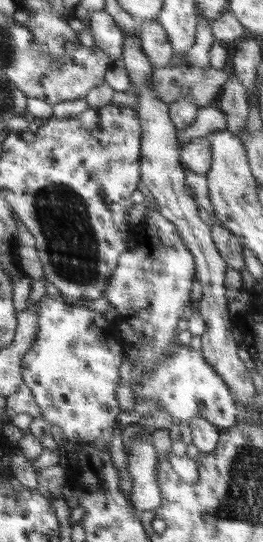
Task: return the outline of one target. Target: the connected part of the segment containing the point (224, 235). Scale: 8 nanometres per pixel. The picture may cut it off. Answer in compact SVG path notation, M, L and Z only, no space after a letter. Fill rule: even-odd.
M213 224L210 230L213 241L215 242L215 247L219 255L223 258L223 261L227 264L227 267L239 271L245 269L245 253L242 252L245 245L241 241L241 238L237 237L223 225Z

